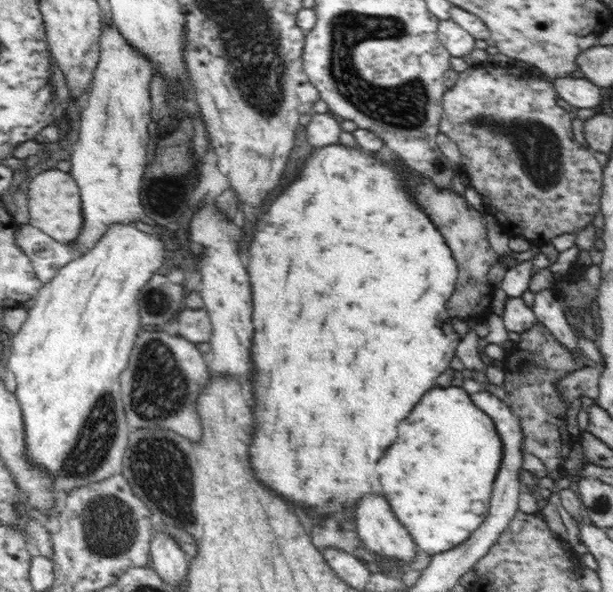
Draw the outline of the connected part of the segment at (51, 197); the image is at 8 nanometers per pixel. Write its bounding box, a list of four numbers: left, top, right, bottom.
[28,168,83,245]

